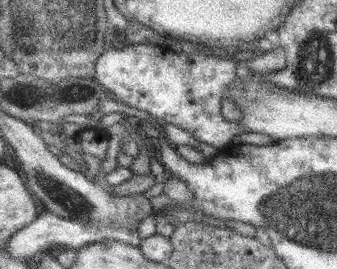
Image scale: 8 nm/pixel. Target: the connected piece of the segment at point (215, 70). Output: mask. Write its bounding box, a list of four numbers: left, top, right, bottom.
[96,44,242,149]

